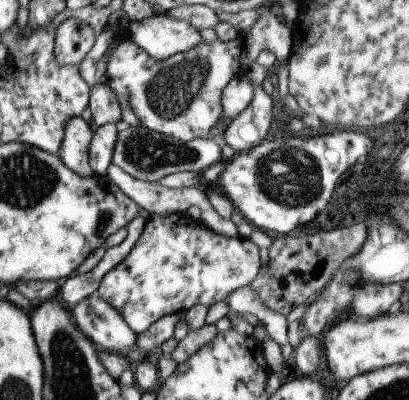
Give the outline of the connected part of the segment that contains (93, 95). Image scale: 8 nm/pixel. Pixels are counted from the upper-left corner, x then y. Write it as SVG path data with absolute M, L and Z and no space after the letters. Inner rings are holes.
M104 82L95 84L88 90L88 108L93 127L105 124L120 124L119 104L116 93Z

